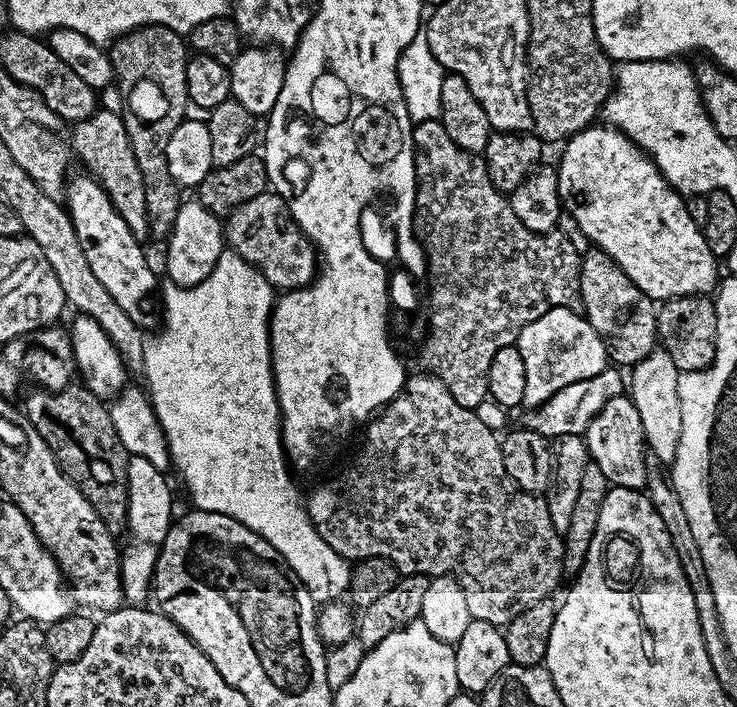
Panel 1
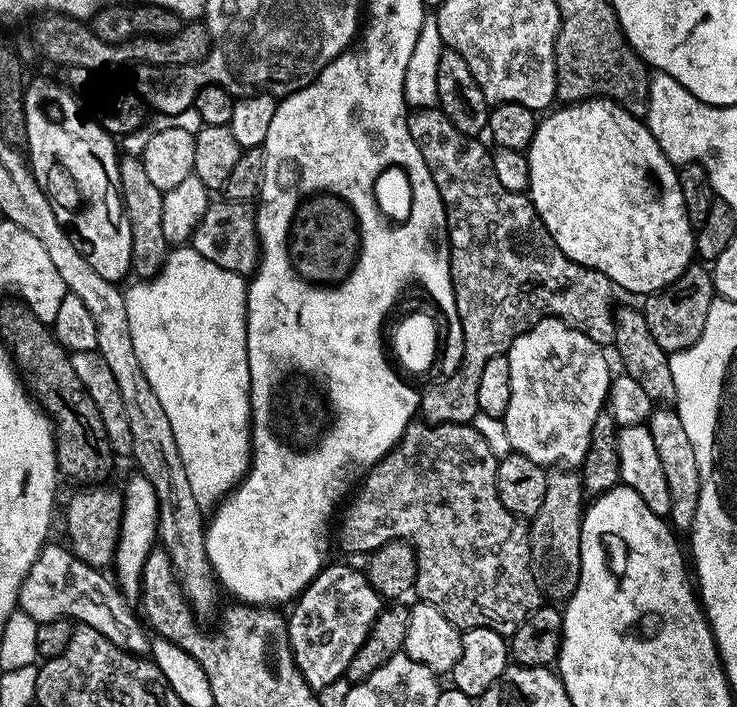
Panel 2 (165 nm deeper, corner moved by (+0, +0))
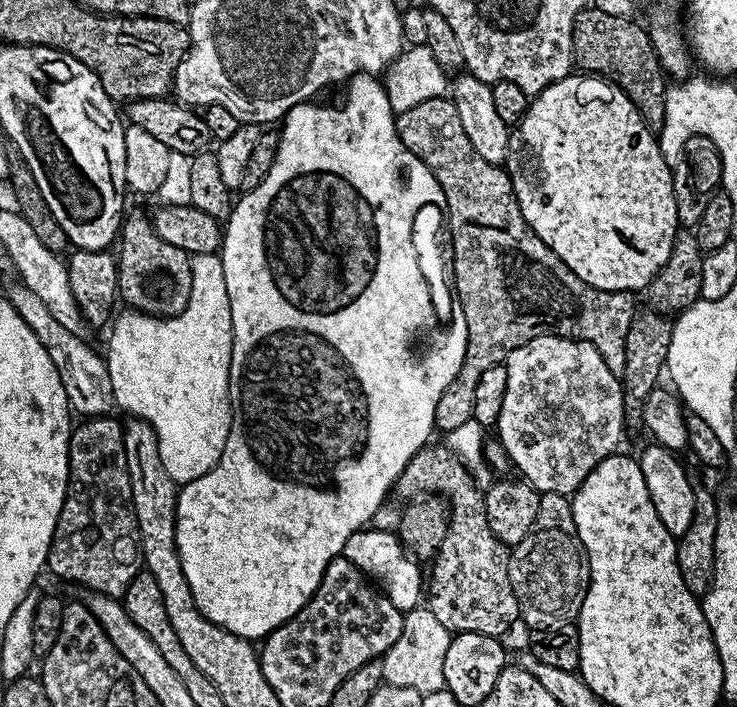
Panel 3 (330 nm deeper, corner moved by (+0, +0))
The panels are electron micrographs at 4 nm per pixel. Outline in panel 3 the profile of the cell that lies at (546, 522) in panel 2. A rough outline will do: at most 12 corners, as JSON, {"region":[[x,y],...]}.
{"region":[[541,495],[508,573],[529,629],[571,624],[588,556],[569,497]]}

